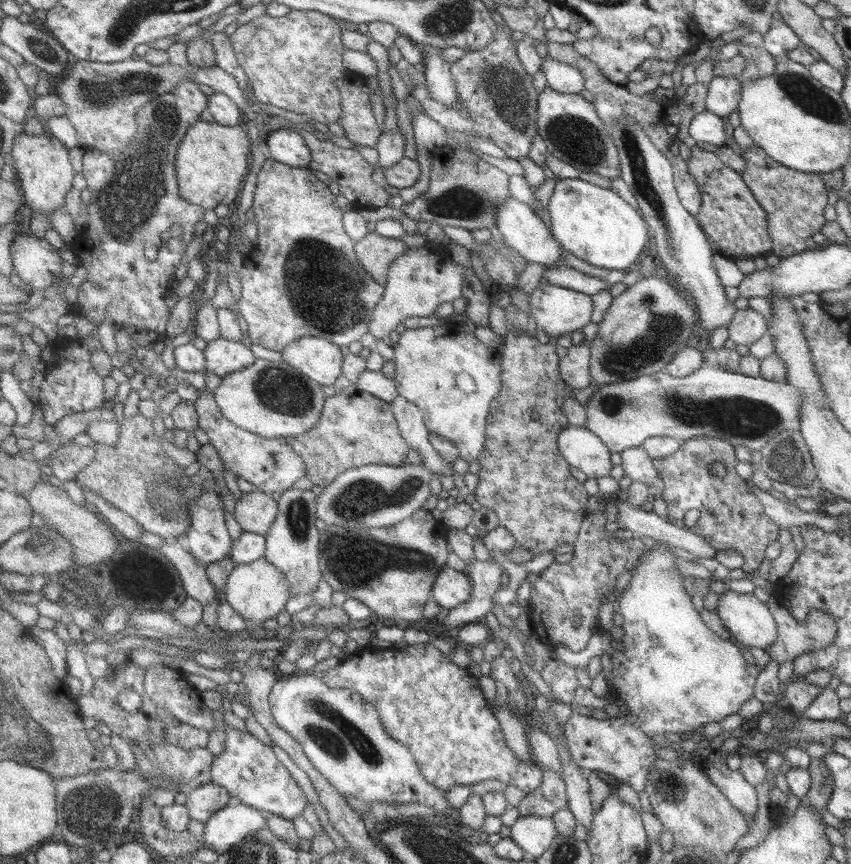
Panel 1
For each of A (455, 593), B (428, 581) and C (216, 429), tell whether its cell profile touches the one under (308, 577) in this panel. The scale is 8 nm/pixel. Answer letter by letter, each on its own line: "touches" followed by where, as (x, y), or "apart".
A: apart
B: touches (319, 555)
C: touches (284, 491)

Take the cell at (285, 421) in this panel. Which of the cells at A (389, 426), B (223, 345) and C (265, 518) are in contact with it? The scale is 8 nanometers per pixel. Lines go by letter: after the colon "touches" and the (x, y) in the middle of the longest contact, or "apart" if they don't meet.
A: touches (312, 427)
B: touches (240, 369)
C: apart

